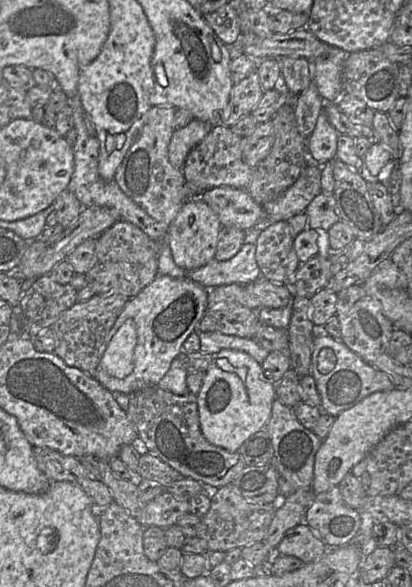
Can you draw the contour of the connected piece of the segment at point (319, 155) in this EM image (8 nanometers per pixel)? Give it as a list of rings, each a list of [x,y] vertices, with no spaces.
[[[323,108],[313,133],[307,139],[310,160],[323,166],[336,159],[339,136],[340,133],[330,123]]]

